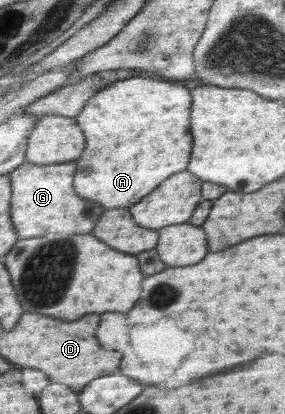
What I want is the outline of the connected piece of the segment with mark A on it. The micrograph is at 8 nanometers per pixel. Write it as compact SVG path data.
M147 74L116 81L90 97L88 104L74 118L85 136L84 151L76 159L74 190L78 196L96 201L104 211L138 203L162 181L184 171L190 161L190 149L194 143L190 129L191 83L156 77Z

